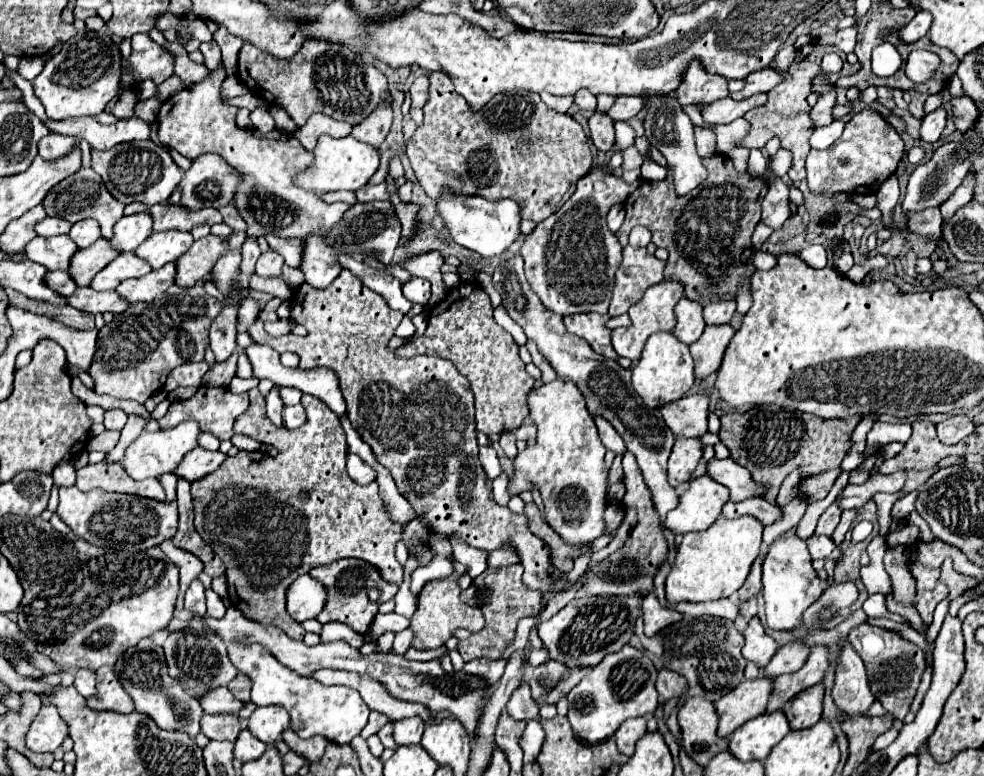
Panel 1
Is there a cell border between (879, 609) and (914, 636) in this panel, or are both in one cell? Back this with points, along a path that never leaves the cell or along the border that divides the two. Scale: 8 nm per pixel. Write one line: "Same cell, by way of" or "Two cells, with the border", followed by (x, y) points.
Two cells, with the border (869, 618), (890, 619), (901, 624), (907, 623)

